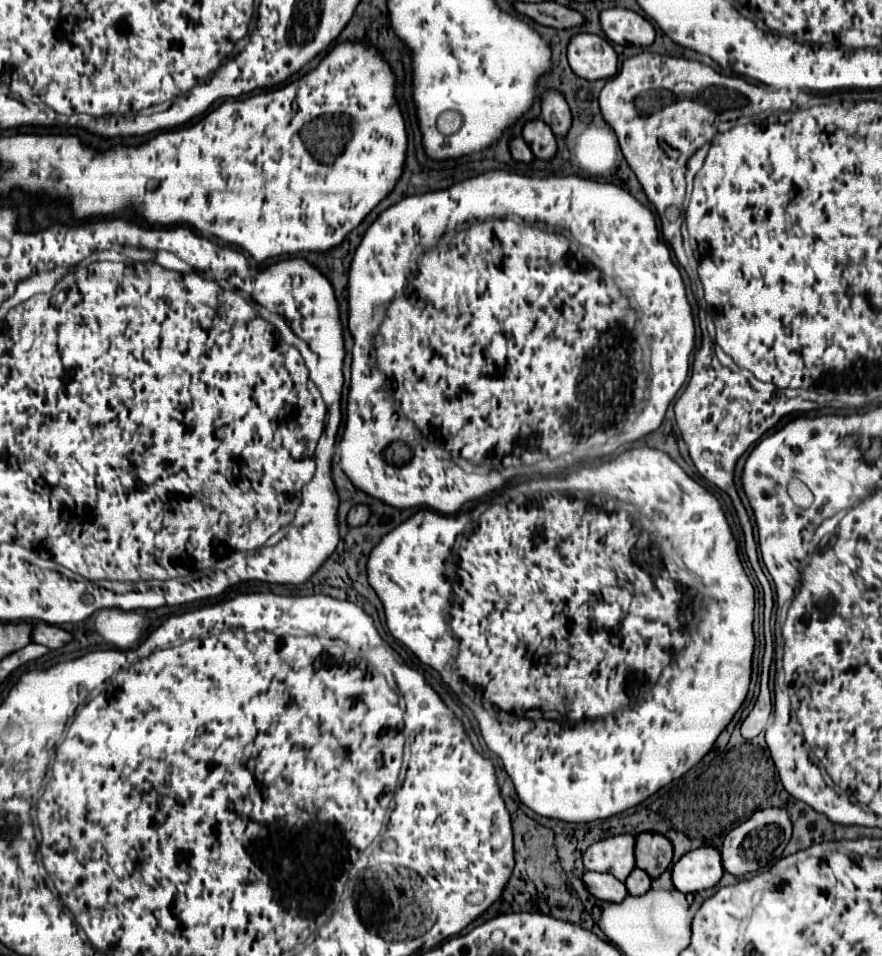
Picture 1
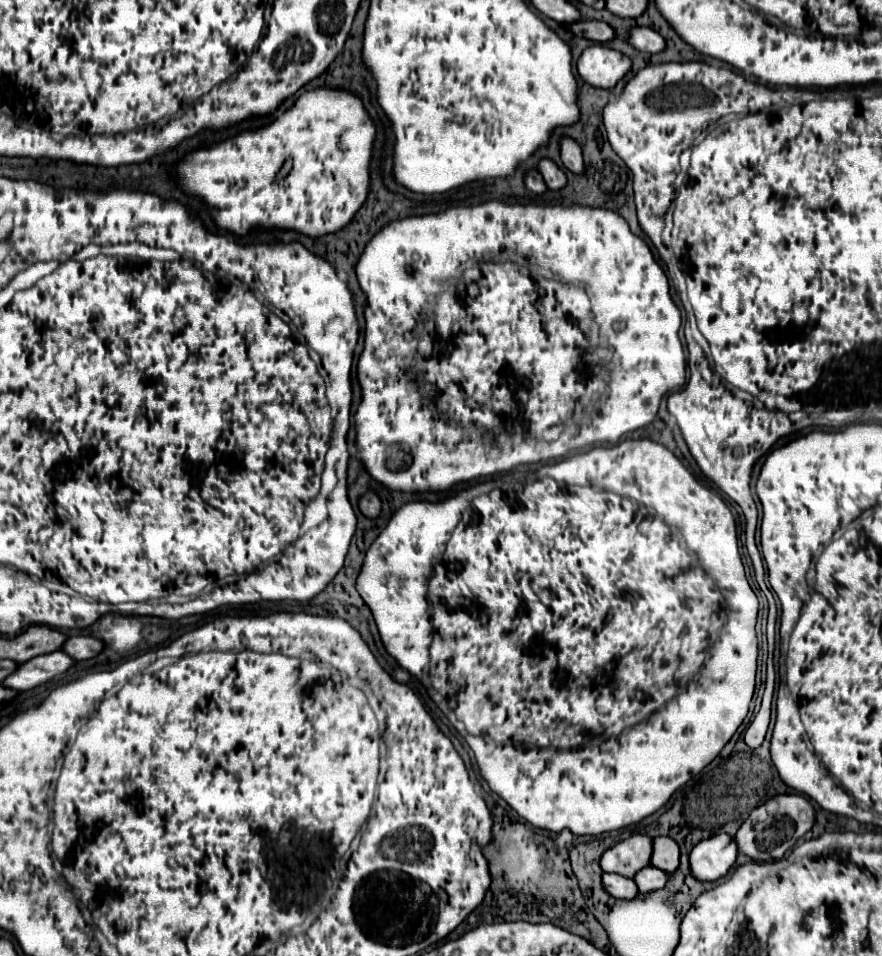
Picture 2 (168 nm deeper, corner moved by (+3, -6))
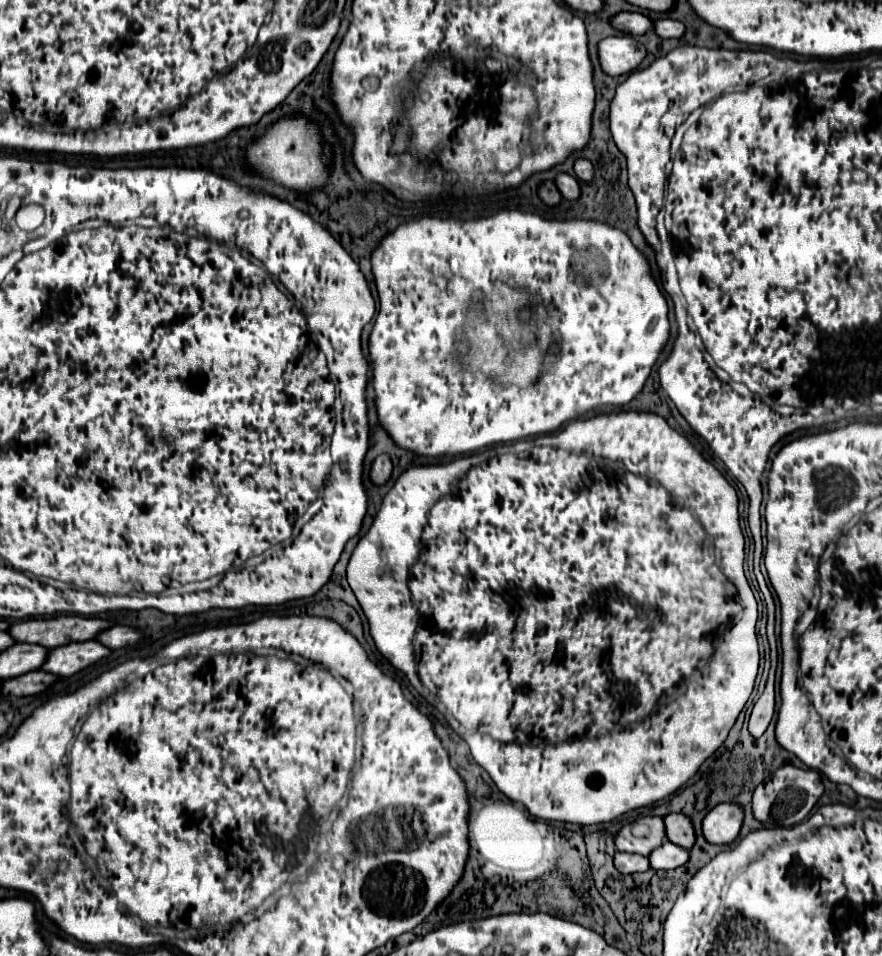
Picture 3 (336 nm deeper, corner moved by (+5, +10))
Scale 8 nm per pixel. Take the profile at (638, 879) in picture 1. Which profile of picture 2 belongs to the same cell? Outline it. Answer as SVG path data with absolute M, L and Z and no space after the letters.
M646 866L644 870L640 870L634 876L634 882L638 884L640 892L652 892L652 890L660 890L664 888L664 884L670 880L670 874L656 868L656 866Z

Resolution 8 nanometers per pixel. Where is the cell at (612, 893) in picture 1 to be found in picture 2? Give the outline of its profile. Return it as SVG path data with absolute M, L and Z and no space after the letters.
M604 874L602 876L602 884L604 888L614 896L614 898L622 898L622 900L632 900L638 894L636 882L632 878L620 876L620 874Z

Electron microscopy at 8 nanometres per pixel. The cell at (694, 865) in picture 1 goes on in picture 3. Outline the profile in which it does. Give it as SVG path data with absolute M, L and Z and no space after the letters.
M718 804L702 820L702 834L708 844L732 844L742 826L742 808L738 804Z

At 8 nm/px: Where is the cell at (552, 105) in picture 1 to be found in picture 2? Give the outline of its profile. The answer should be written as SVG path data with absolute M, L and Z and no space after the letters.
M564 138L560 142L560 154L564 166L574 172L574 174L584 174L584 160L582 160L582 150L572 138Z

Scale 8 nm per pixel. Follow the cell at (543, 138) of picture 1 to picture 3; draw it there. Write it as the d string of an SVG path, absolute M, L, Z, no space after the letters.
M560 172L560 174L554 178L554 182L556 182L556 186L558 186L558 190L560 190L560 194L562 194L564 198L568 198L568 200L576 200L576 198L578 198L580 188L578 188L578 180L576 180L574 176L570 176L570 174L566 174L566 172Z

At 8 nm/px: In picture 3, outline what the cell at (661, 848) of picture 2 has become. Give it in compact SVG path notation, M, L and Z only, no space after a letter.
M668 814L664 816L664 826L666 826L666 838L680 846L690 850L694 844L694 828L688 816L684 814Z

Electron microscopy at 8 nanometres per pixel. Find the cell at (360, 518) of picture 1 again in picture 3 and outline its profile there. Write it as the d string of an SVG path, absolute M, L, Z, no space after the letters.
M386 454L378 456L374 462L372 462L372 468L370 468L370 482L376 484L376 486L382 486L392 474L392 462Z

